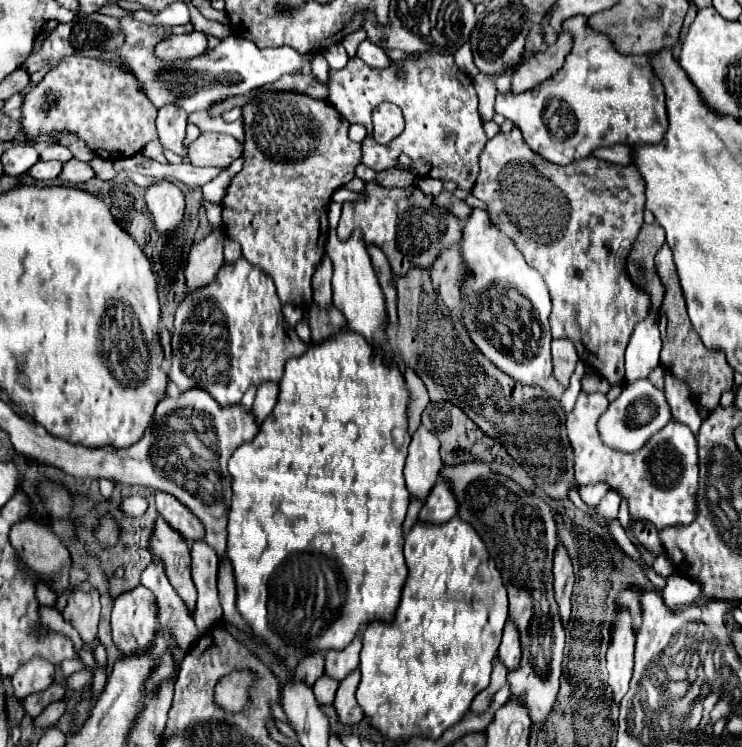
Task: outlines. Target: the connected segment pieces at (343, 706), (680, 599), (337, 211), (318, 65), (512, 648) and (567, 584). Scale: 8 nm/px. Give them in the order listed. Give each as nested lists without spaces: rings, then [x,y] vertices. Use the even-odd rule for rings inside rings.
[[[352,671],[344,681],[340,681],[340,687],[338,687],[338,693],[336,693],[336,699],[334,699],[334,707],[338,711],[338,717],[340,717],[340,723],[342,725],[358,725],[362,719],[364,719],[364,713],[356,701],[356,687],[360,683],[360,671]]]
[[[672,573],[666,577],[666,587],[662,591],[662,601],[668,611],[676,611],[680,607],[694,605],[702,597],[702,587],[680,573]]]
[[[331,201],[328,205],[328,222],[330,229],[336,229],[341,215],[342,204]]]
[[[316,53],[314,59],[312,59],[312,75],[314,75],[318,81],[322,81],[324,85],[328,85],[328,71],[330,71],[330,67],[328,67],[326,59],[324,59],[320,53]]]
[[[508,619],[506,627],[504,627],[500,649],[498,649],[498,657],[508,669],[516,669],[520,663],[520,655],[522,655],[520,653],[520,635],[518,635],[512,619]]]
[[[560,543],[556,547],[556,553],[554,553],[554,593],[556,593],[556,603],[560,605],[560,615],[562,615],[564,625],[570,619],[572,589],[574,589],[572,561],[570,561],[566,547]]]

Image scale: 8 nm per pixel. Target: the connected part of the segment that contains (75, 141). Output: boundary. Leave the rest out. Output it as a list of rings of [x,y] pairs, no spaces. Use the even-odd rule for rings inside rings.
[[[60,131],[60,135],[56,135],[56,141],[62,143],[64,147],[68,147],[72,151],[72,155],[80,161],[92,161],[96,159],[96,153],[92,149],[88,149],[88,145],[78,137],[78,135],[72,135],[70,131]]]

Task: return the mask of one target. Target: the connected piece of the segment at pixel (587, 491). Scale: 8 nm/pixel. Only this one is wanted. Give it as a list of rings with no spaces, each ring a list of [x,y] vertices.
[[[580,487],[580,497],[588,507],[594,507],[606,495],[604,487]]]

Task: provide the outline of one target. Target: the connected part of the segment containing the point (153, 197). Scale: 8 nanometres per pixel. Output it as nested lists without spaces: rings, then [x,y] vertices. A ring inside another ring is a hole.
[[[158,181],[146,189],[146,207],[154,217],[156,229],[166,233],[184,217],[184,193],[172,181]]]

